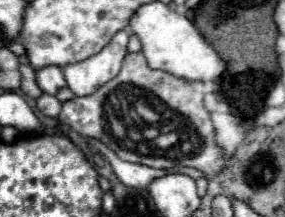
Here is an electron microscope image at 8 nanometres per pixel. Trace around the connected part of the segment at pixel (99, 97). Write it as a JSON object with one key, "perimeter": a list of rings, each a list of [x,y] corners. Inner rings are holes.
{"perimeter":[[[128,52],[118,76],[90,96],[64,102],[58,120],[82,136],[102,140],[126,162],[160,170],[190,166],[210,178],[226,168],[228,158],[216,144],[212,118],[202,102],[204,94],[202,82],[186,82],[164,70],[152,70],[142,52]]]}

